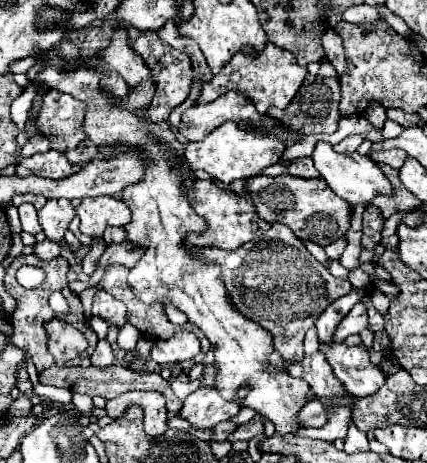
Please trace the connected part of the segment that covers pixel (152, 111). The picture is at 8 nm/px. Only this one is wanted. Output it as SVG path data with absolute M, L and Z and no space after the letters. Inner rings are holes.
M142 32L136 40L134 40L134 52L146 62L146 66L150 68L150 76L156 84L156 90L154 90L154 98L152 102L148 104L146 110L140 110L138 114L140 116L146 116L150 122L154 124L160 124L160 122L166 122L170 112L180 106L188 94L190 94L190 88L192 88L192 64L190 64L190 58L188 54L180 52L180 50L174 50L170 44L164 44L156 32Z

